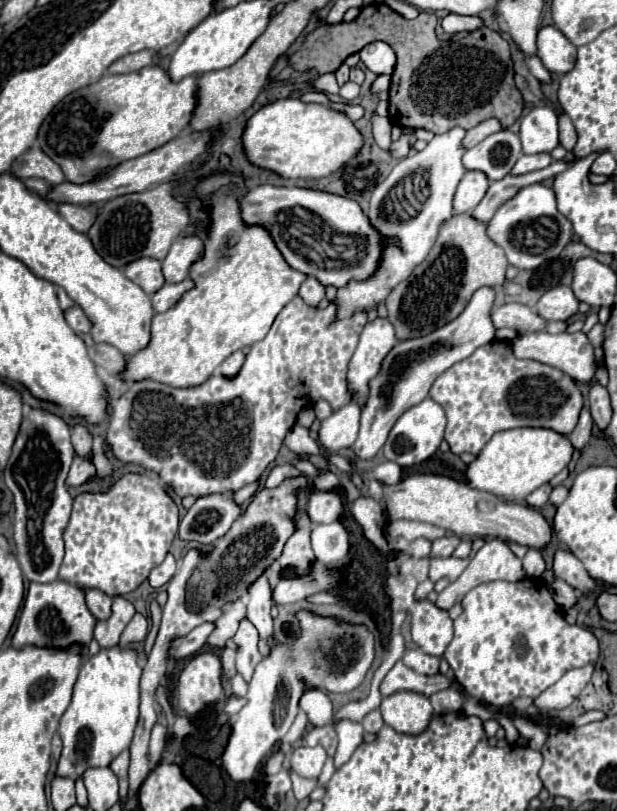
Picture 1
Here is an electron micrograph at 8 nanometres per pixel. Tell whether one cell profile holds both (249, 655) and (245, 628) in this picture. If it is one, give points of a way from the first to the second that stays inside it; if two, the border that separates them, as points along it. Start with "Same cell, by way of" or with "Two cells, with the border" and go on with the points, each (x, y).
Same cell, by way of (247, 643)

